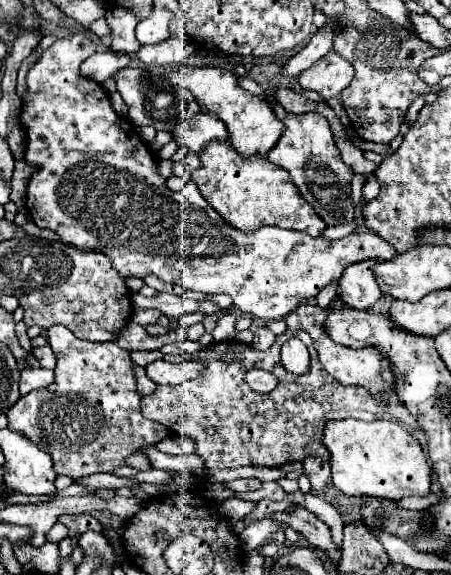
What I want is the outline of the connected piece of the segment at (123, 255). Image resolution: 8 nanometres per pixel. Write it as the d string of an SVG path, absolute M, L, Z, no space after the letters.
M74 33L58 39L42 53L42 59L28 71L28 95L22 105L20 121L26 133L24 159L36 171L28 179L26 197L30 219L42 227L52 229L62 241L82 249L100 251L110 257L114 269L124 277L156 275L168 283L178 283L200 293L230 295L234 305L256 319L278 321L294 311L302 301L314 299L322 287L338 281L344 269L366 259L390 261L396 249L374 233L352 233L338 241L324 237L310 237L300 231L284 231L280 227L260 227L250 233L232 229L200 195L194 183L186 183L184 191L170 191L166 179L158 175L158 163L138 137L136 127L116 115L108 93L100 83L84 79L80 65L96 53L94 41L84 33Z

